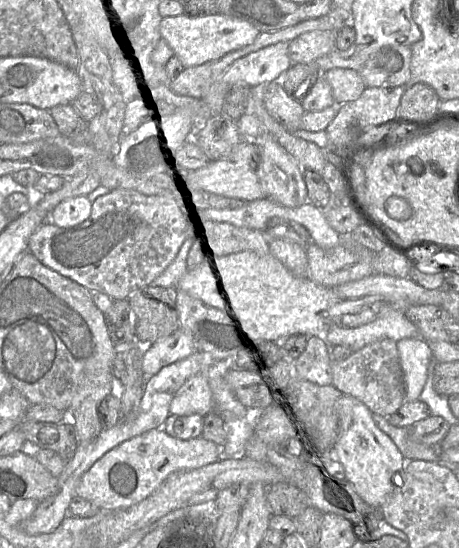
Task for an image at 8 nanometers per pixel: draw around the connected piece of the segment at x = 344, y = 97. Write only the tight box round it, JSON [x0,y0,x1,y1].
[323,68,366,105]

